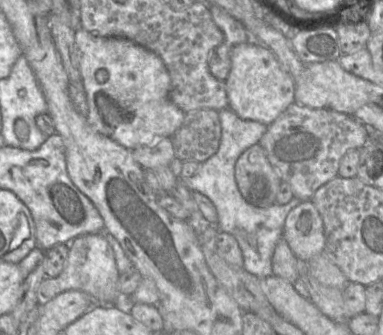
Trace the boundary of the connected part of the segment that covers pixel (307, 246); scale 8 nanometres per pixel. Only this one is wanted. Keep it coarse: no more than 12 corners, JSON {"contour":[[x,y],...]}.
{"contour":[[312,201],[288,213],[283,237],[299,260],[323,253],[323,220]]}

